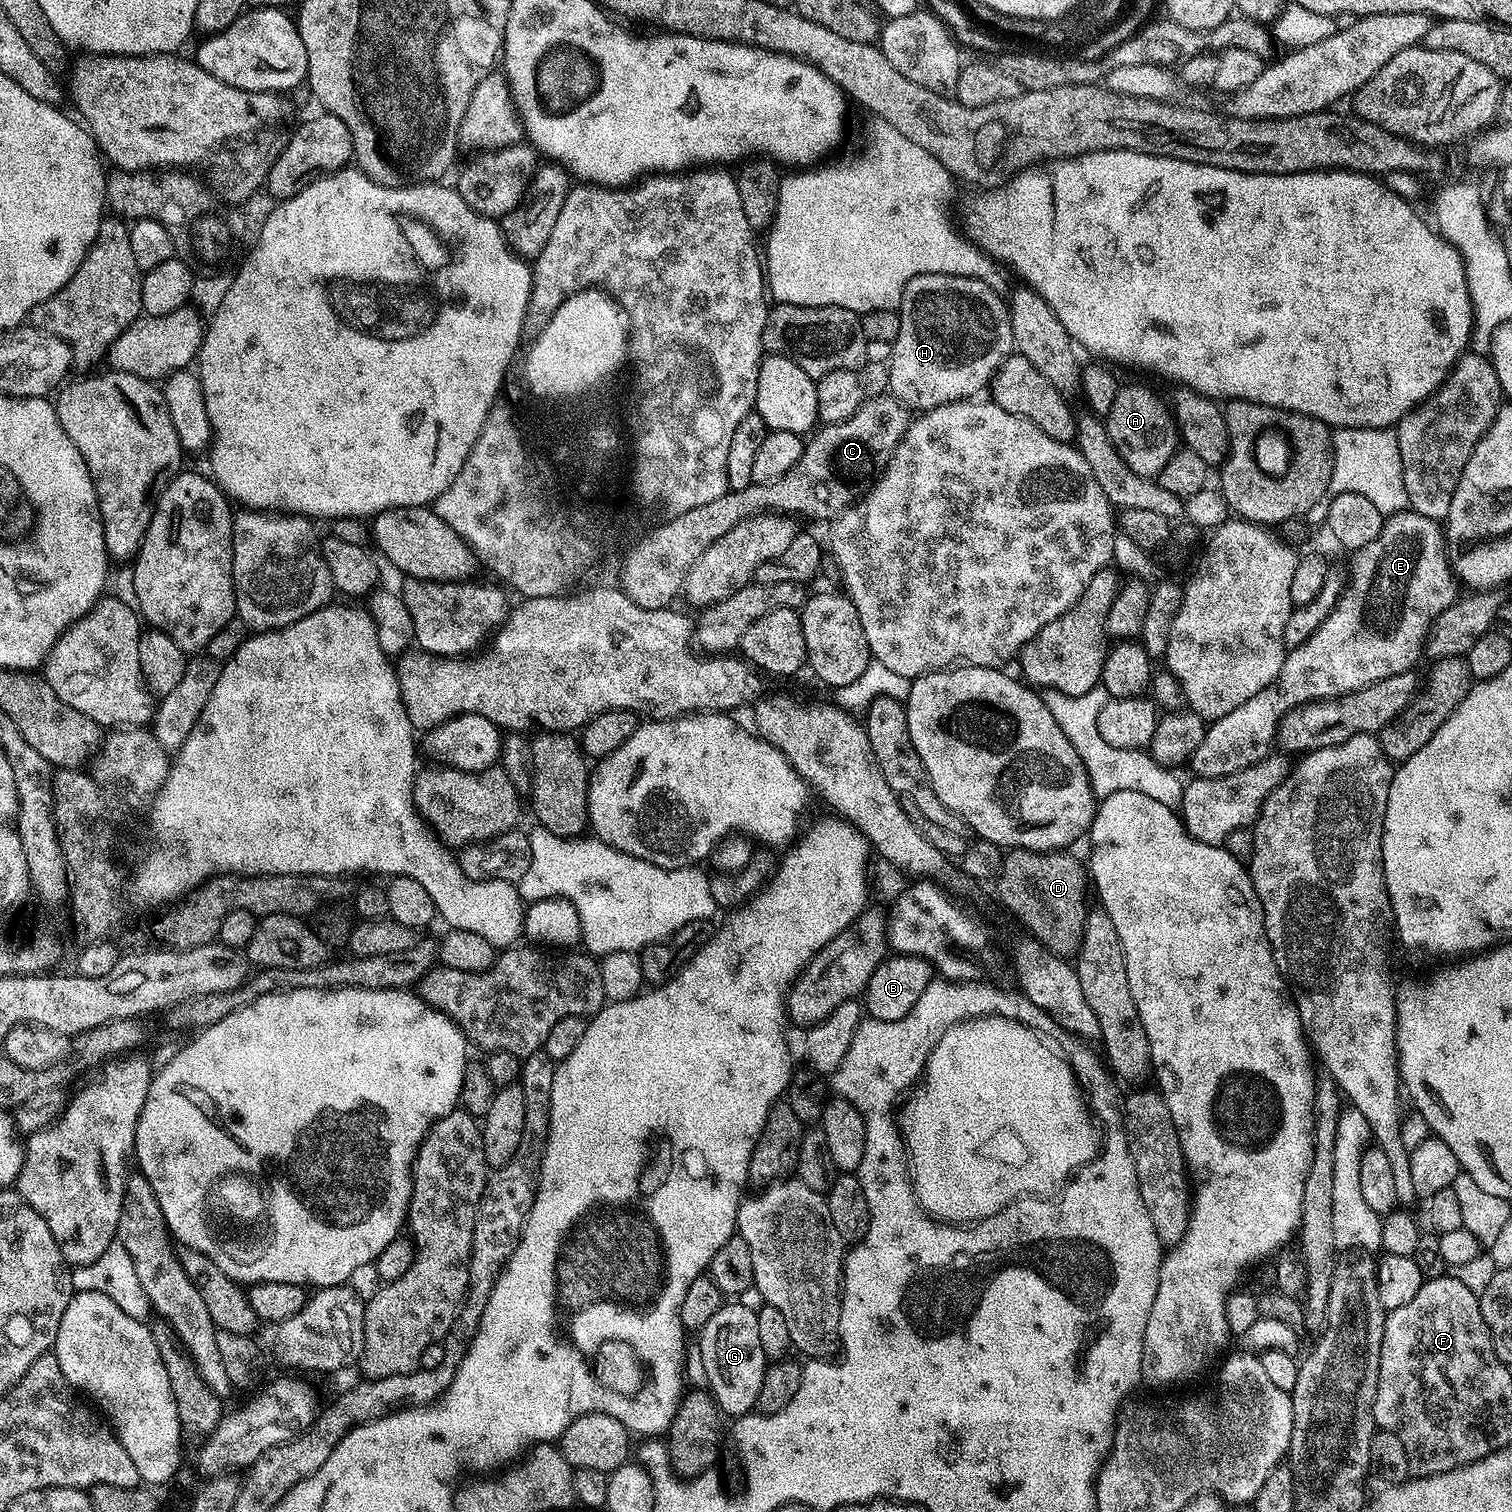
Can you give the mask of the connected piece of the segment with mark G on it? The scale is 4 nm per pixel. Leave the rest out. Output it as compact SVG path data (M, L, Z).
M739 1302L725 1303L718 1314L714 1314L714 1318L710 1318L710 1322L700 1329L698 1339L700 1364L708 1379L706 1388L712 1393L720 1411L728 1418L748 1415L756 1408L766 1367L762 1342L758 1339L756 1310L748 1309Z

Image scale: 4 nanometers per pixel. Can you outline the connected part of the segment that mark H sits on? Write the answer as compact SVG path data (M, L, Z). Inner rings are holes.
M922 274L915 276L904 288L904 293L900 299L899 314L901 326L898 336L892 345L892 356L887 360L888 365L888 392L895 396L905 408L909 410L927 410L937 408L943 404L949 404L955 400L970 400L981 395L980 392L989 387L992 376L1002 366L1004 359L1014 352L1014 341L1012 338L1012 327L1008 317L1008 305L1005 297L1001 293L990 290L986 282L978 282L974 278L962 278L961 276L951 276L950 274Z

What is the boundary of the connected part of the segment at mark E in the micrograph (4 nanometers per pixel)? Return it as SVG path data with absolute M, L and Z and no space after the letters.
M1411 510L1397 512L1395 516L1385 519L1382 530L1378 534L1378 538L1374 538L1374 542L1370 542L1367 546L1355 549L1352 562L1352 576L1350 572L1350 581L1347 583L1346 589L1341 593L1339 602L1336 603L1336 609L1326 618L1326 622L1322 624L1310 636L1310 638L1302 646L1291 649L1284 657L1284 665L1278 674L1278 678L1270 686L1266 686L1262 690L1258 690L1258 694L1254 694L1254 698L1250 698L1250 702L1242 702L1242 706L1238 706L1238 710L1230 710L1230 714L1226 714L1222 718L1211 721L1207 725L1204 737L1202 738L1202 746L1198 746L1198 750L1194 750L1190 761L1190 767L1193 768L1195 775L1200 778L1218 778L1219 776L1229 776L1238 770L1246 770L1246 766L1254 766L1258 761L1264 760L1273 751L1276 744L1276 729L1288 712L1293 712L1304 704L1311 704L1317 701L1335 700L1337 696L1345 696L1351 692L1362 690L1366 686L1370 686L1374 682L1378 682L1382 678L1390 678L1394 674L1402 674L1409 671L1413 667L1412 663L1416 658L1420 658L1424 638L1428 635L1430 626L1434 622L1434 618L1438 618L1438 614L1442 614L1442 610L1446 610L1458 598L1457 583L1452 575L1452 565L1448 563L1448 554L1446 551L1446 536L1442 531L1441 525L1437 521L1426 518L1422 514Z

